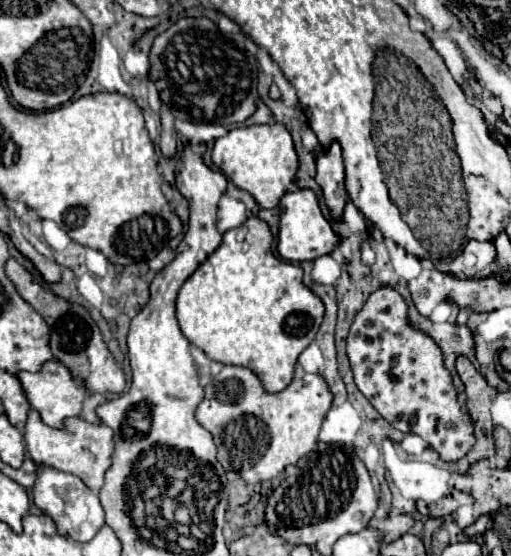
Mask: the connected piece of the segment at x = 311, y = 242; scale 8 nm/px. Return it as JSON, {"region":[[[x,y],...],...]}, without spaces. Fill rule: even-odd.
{"region":[[[299,189],[295,193],[285,193],[279,201],[279,243],[277,251],[287,261],[313,261],[315,257],[327,255],[339,243],[339,237],[331,229],[331,223],[321,215],[319,201],[311,189]]]}

